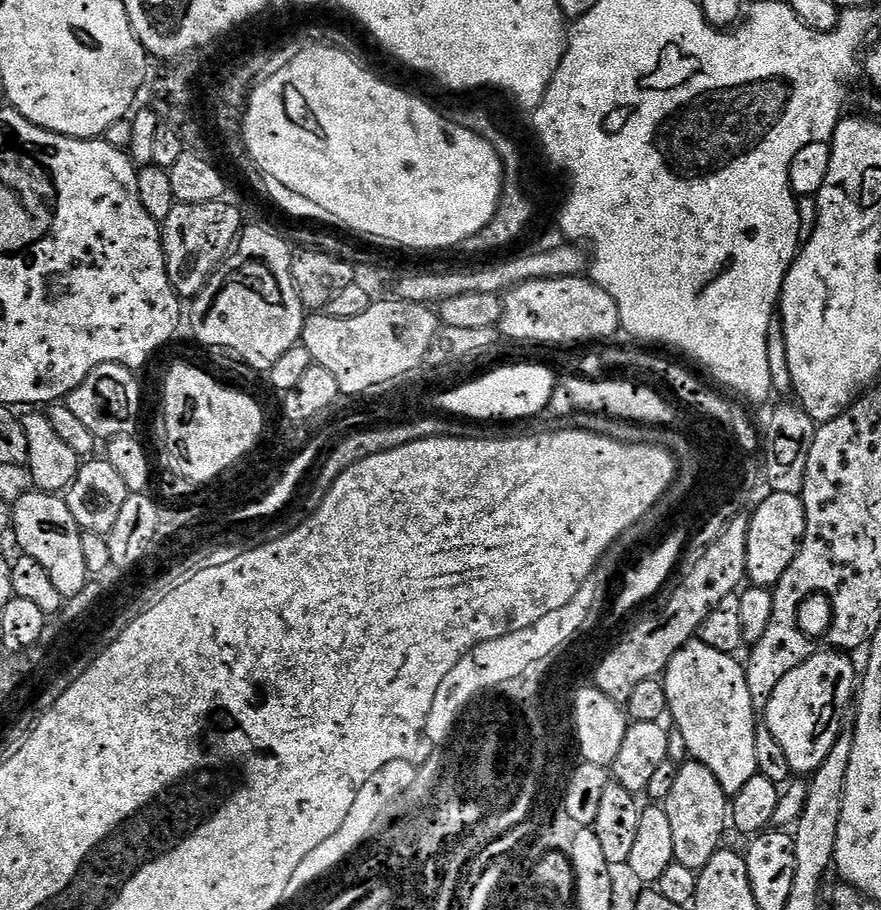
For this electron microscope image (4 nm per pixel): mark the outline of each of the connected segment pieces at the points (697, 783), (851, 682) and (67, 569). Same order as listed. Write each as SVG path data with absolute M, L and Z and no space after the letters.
M689 759L677 767L674 787L662 806L666 810L666 818L670 818L675 863L690 866L690 870L699 873L725 843L724 827L727 829L730 824L730 797L724 793L718 778L714 778L706 766Z
M827 650L828 652L813 651L812 657L802 666L790 670L778 686L774 686L774 694L770 694L770 702L762 710L762 723L774 734L774 742L782 746L786 754L786 762L790 762L793 773L800 778L811 777L813 772L826 762L826 754L830 754L830 746L840 737L840 732L846 726L844 715L849 715L854 704L854 693L858 688L858 668L852 665L851 655L840 650Z
M31 490L22 494L16 504L11 505L11 535L16 535L16 544L19 551L25 556L34 558L34 562L42 565L42 570L50 574L58 594L62 594L65 601L75 600L77 596L85 595L90 574L86 570L86 557L82 555L82 530L78 522L74 522L74 514L70 514L70 506L63 495L50 492Z

